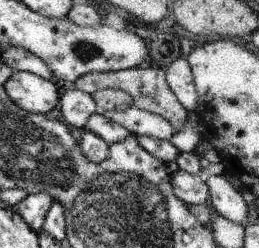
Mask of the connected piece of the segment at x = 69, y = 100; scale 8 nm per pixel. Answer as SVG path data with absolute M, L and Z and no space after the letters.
M78 89L67 90L58 99L61 104L60 110L65 125L76 134L82 132L83 124L87 118L96 112L95 102L90 94L83 93Z

